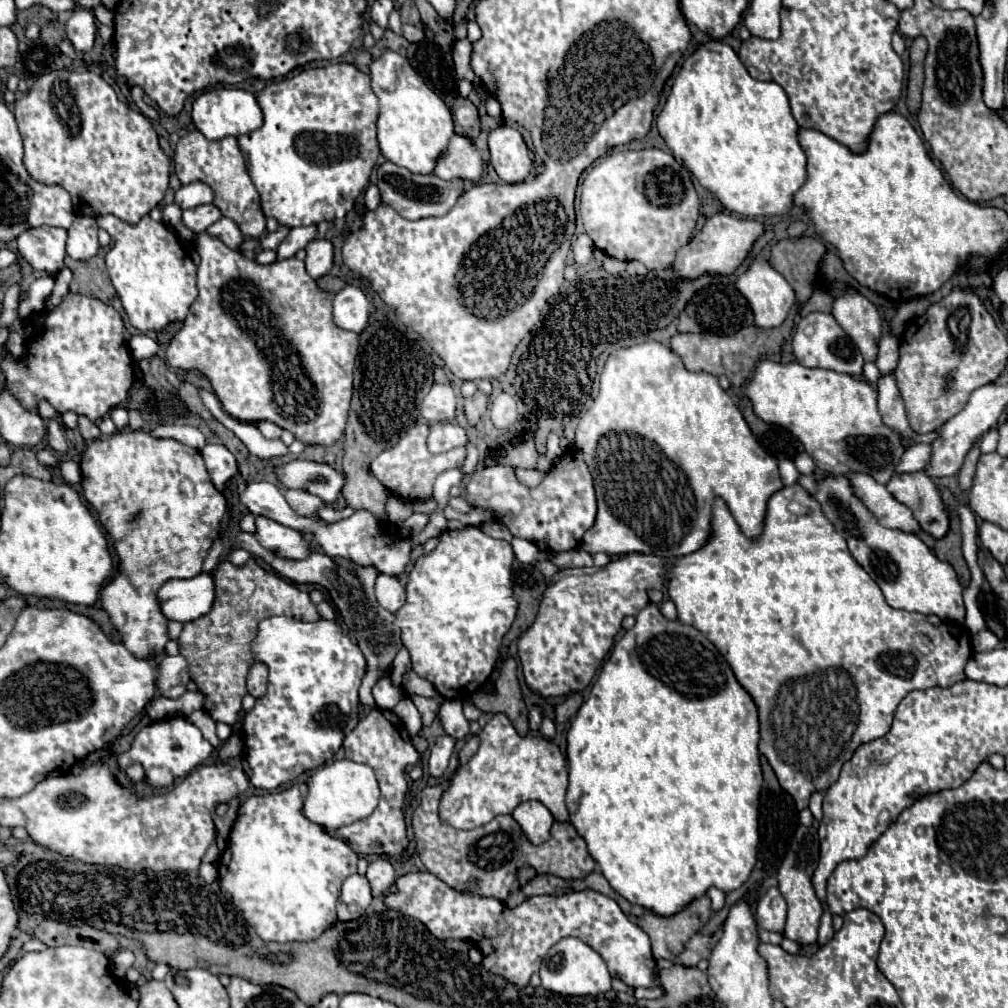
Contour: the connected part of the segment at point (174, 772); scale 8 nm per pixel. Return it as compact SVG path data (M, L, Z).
M173 716L169 720L161 720L161 722L155 722L147 728L143 728L135 736L131 750L119 756L119 766L127 768L133 762L141 762L145 768L149 784L169 786L177 778L191 772L195 766L203 764L211 756L211 752L213 752L213 746L201 736L201 730L197 726L193 726L183 716Z

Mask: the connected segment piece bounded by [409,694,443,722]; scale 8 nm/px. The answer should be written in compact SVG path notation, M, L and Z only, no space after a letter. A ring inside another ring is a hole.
M409 696L413 700L413 704L419 708L419 714L423 718L423 722L433 722L433 718L437 716L439 712L439 706L443 702L441 696L435 696L435 698L425 698L425 696Z

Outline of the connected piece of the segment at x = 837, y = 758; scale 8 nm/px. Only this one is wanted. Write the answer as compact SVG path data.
M799 484L785 486L769 498L767 514L765 514L765 522L763 522L763 532L757 538L747 538L741 532L741 528L737 526L735 518L731 516L725 500L715 498L709 540L699 550L685 554L685 556L679 556L673 562L673 566L667 570L667 578L669 578L667 592L669 592L669 598L675 602L677 620L681 624L691 624L693 628L699 628L715 644L715 648L719 648L719 652L723 654L723 658L731 666L739 684L753 698L753 702L759 710L759 726L761 726L759 752L769 760L771 768L777 774L781 788L793 796L797 810L807 808L813 792L825 792L837 780L841 766L851 758L851 754L863 742L871 742L871 740L881 738L883 734L889 732L891 720L893 720L893 714L895 714L899 702L911 690L923 690L923 688L931 688L931 686L949 688L955 682L961 682L965 678L963 668L971 656L971 642L969 642L969 632L965 630L965 626L955 624L955 622L943 622L939 626L933 626L933 624L929 624L925 614L891 608L885 602L883 592L875 584L875 580L871 580L871 576L853 560L843 536L839 536L837 530L833 528L833 524L827 520L827 516L819 508L819 502Z

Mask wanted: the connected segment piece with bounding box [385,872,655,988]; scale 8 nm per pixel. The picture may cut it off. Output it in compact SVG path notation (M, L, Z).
M413 872L397 878L397 892L387 894L385 904L421 920L439 940L471 940L483 952L483 966L519 988L529 984L547 950L567 936L575 936L599 952L613 978L623 980L631 988L655 988L655 958L651 956L649 936L627 920L615 900L593 890L563 896L531 896L511 910L495 898L455 892L431 872Z

